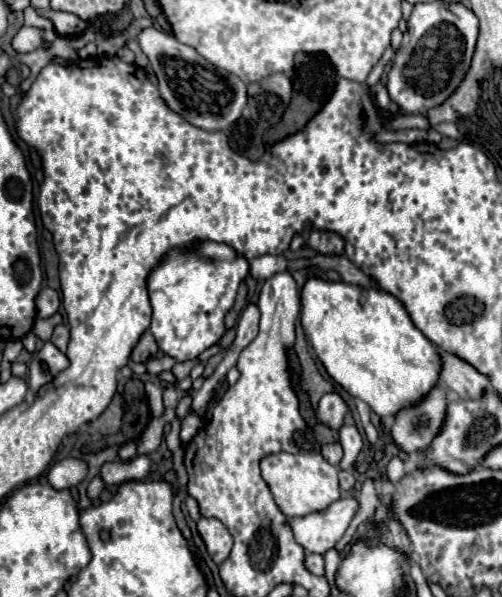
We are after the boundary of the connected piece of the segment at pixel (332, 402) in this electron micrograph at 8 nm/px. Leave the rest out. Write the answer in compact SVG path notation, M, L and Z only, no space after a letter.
M327 393L317 407L317 421L329 429L339 429L343 425L343 415L347 413L345 401L337 393Z

